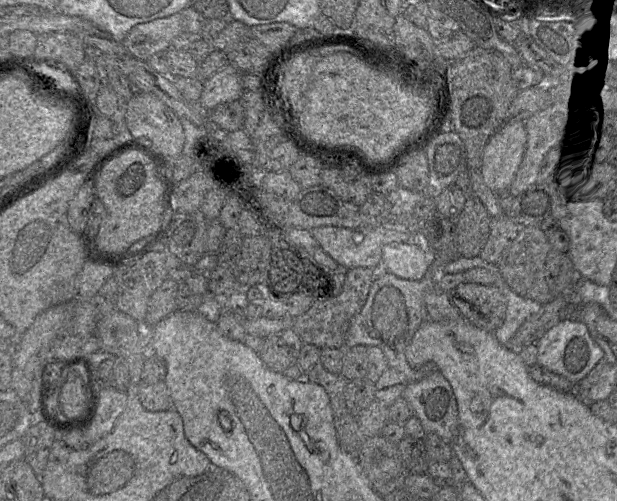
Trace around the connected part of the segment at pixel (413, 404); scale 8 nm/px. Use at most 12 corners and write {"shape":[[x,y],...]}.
{"shape":[[435,371],[411,381],[401,397],[426,433],[450,444],[458,408]]}

